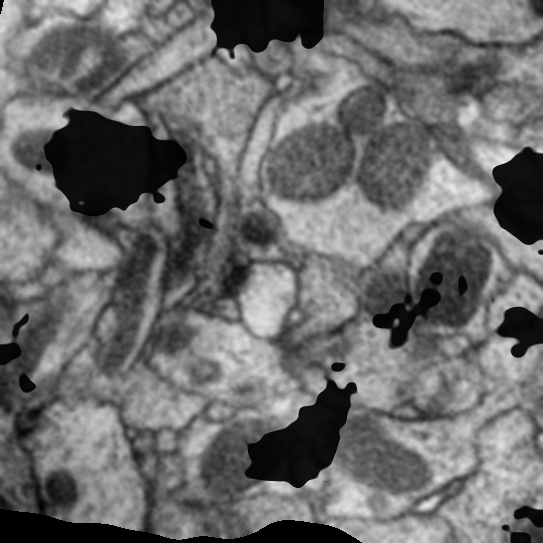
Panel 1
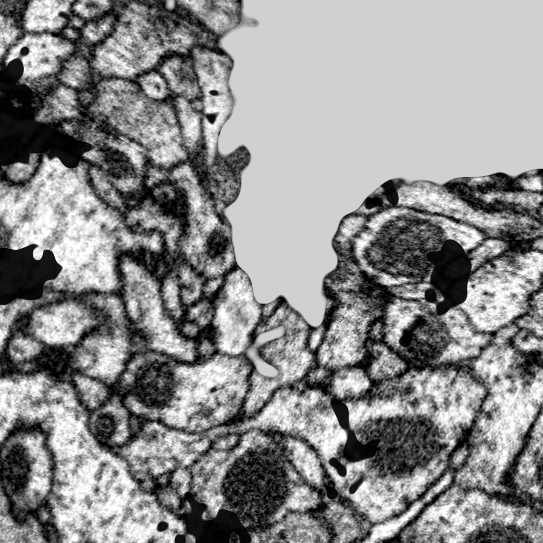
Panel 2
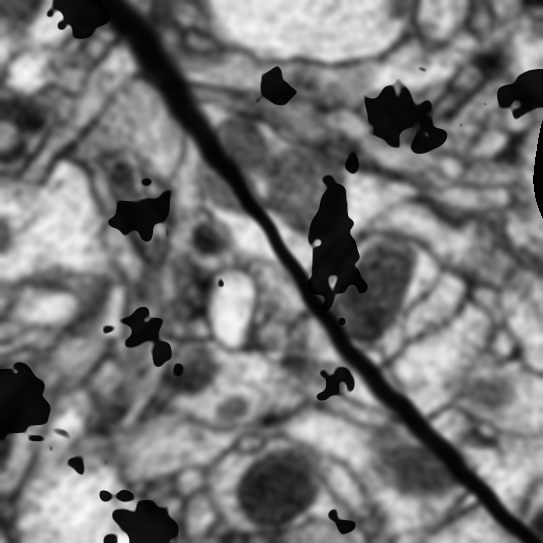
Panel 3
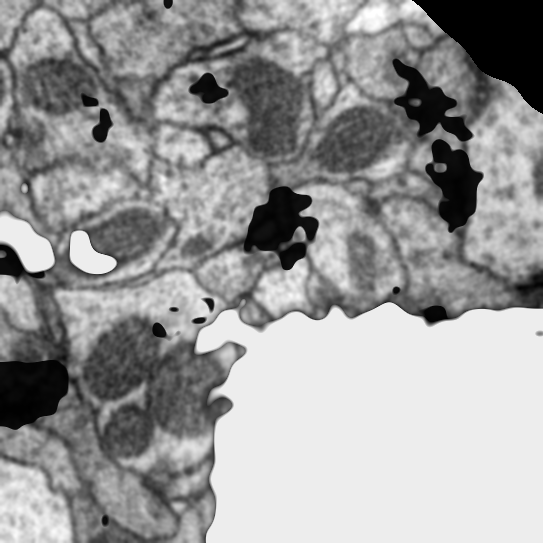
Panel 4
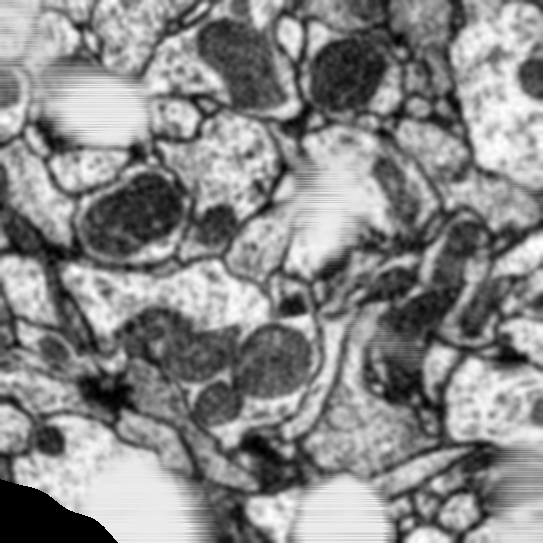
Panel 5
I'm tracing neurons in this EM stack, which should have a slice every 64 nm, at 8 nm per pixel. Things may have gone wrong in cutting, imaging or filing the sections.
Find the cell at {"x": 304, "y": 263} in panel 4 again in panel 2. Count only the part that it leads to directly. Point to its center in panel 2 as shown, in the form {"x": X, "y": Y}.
{"x": 239, "y": 303}

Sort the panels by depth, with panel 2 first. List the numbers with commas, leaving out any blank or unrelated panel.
2, 3, 1, 5, 4

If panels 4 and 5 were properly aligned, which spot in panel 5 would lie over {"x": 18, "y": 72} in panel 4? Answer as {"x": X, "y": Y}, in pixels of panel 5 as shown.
{"x": 35, "y": 73}

